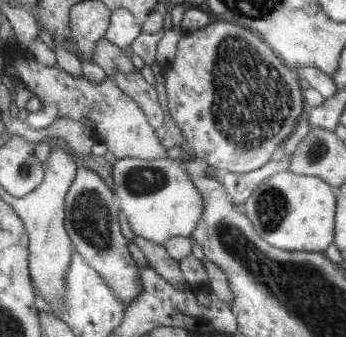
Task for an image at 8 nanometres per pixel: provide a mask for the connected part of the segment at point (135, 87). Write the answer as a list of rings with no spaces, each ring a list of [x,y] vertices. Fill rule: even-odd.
[[[140,71],[133,73],[114,73],[113,82],[144,111],[147,121],[158,128],[165,123],[164,111],[158,102],[157,92],[152,88]]]

